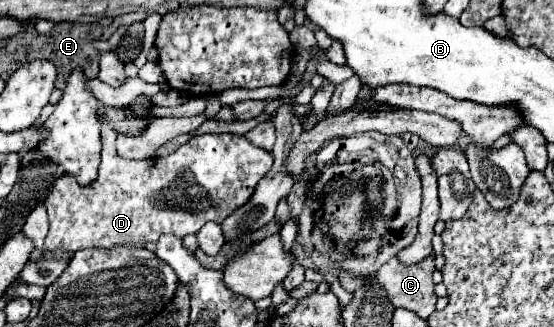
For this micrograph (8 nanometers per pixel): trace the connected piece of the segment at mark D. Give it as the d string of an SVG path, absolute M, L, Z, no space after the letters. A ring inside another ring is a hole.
M231 133L197 135L167 157L145 161L119 157L111 145L105 145L99 175L95 183L91 183L91 187L83 187L73 175L61 175L49 191L49 197L45 201L49 213L47 249L51 253L65 249L65 253L75 255L81 249L111 251L117 247L145 247L147 243L157 243L159 235L175 235L183 239L189 233L197 233L207 221L221 223L229 213L241 207L251 197L255 185L271 169L271 165L273 155L269 151L259 149L245 141L245 137ZM173 181L175 197L169 195Z

